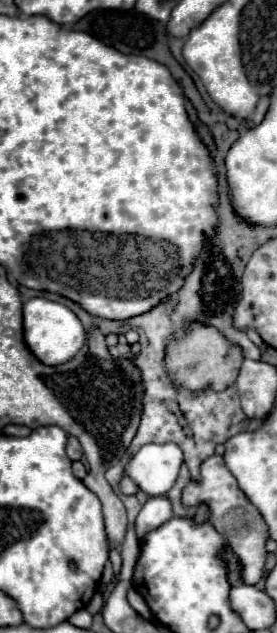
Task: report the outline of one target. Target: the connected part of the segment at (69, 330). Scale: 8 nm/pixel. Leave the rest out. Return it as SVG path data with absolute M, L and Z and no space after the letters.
M35 297L23 305L23 327L25 327L25 341L29 349L45 365L61 365L69 361L87 341L87 333L79 317L63 303L45 297Z

